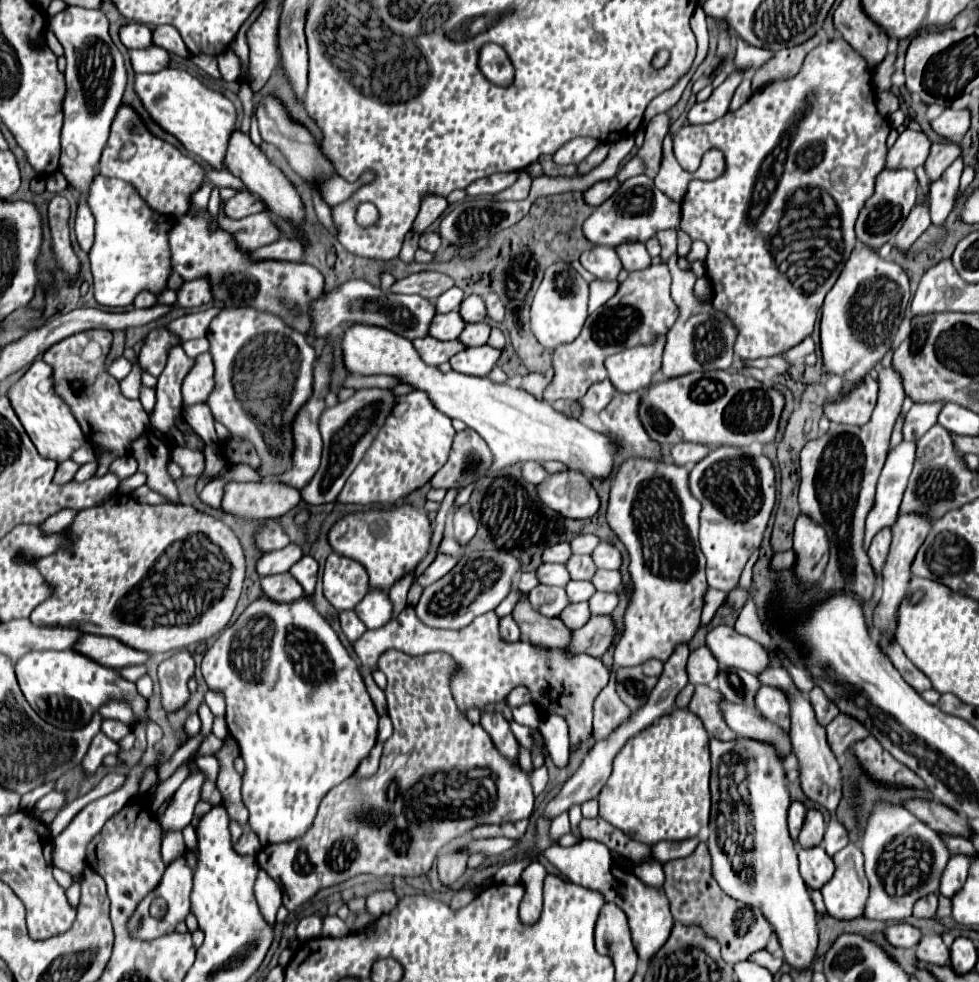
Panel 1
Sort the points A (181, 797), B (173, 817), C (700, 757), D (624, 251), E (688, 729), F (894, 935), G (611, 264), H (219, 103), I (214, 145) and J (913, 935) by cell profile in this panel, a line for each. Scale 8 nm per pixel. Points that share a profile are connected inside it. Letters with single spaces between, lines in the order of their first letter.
A B
C E
D
F J
G
H I

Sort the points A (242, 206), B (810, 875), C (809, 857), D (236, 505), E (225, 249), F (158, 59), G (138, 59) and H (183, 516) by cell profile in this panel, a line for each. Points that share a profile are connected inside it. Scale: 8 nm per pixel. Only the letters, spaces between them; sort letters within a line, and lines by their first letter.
A
B C
D
E
F G
H

